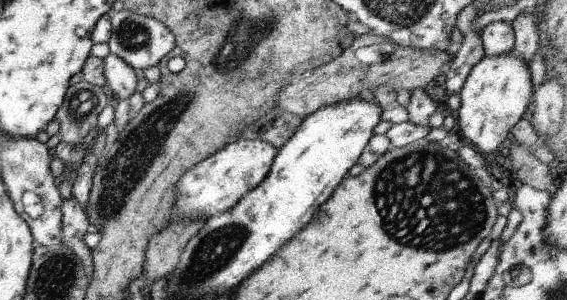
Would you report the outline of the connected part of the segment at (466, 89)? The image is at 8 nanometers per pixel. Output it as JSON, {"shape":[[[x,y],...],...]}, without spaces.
{"shape":[[[512,51],[497,57],[483,57],[479,63],[473,65],[459,91],[457,109],[459,132],[468,145],[479,155],[503,151],[510,138],[509,129],[521,119],[521,115],[532,102],[531,88],[527,63],[515,57]]]}

